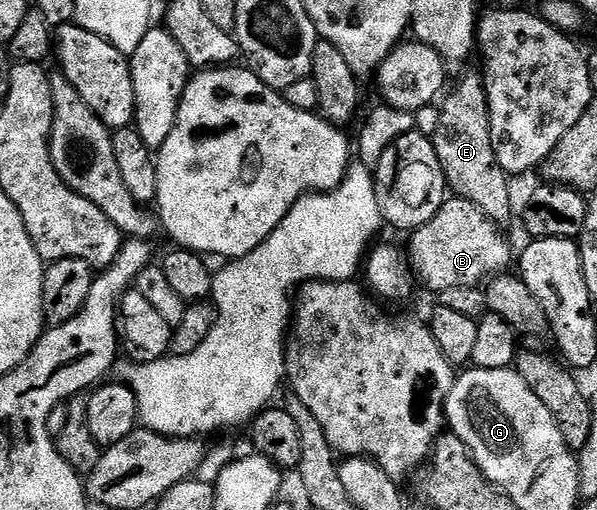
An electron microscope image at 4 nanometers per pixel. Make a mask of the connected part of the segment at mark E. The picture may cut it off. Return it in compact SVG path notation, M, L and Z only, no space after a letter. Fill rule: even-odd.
M483 73L464 74L456 87L447 91L440 115L436 118L436 131L430 137L434 152L442 164L447 189L457 198L474 203L497 226L507 227L512 218L512 186L510 176L494 156L494 140L490 140L490 104L486 96Z

